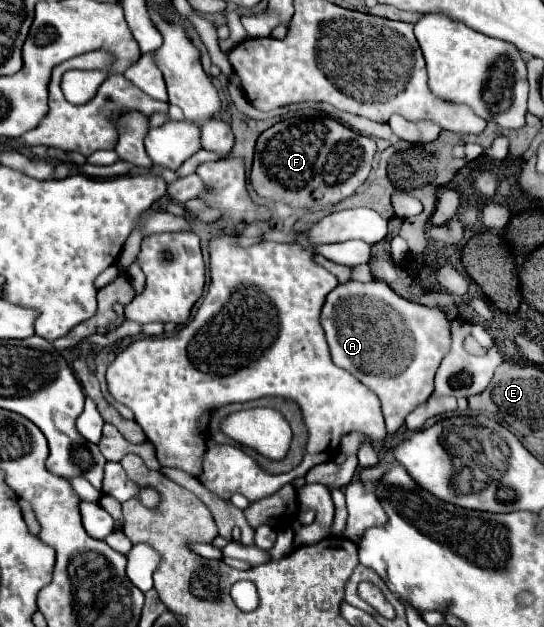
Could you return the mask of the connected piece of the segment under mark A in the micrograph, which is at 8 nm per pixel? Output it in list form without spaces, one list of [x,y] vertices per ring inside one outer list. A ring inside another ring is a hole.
[[[385,282],[339,284],[327,294],[321,310],[321,326],[325,330],[333,364],[347,370],[377,394],[387,422],[387,434],[395,434],[405,424],[407,414],[427,402],[433,392],[433,376],[439,368],[439,362],[451,348],[451,332],[445,314],[439,308],[427,308],[397,296]]]

